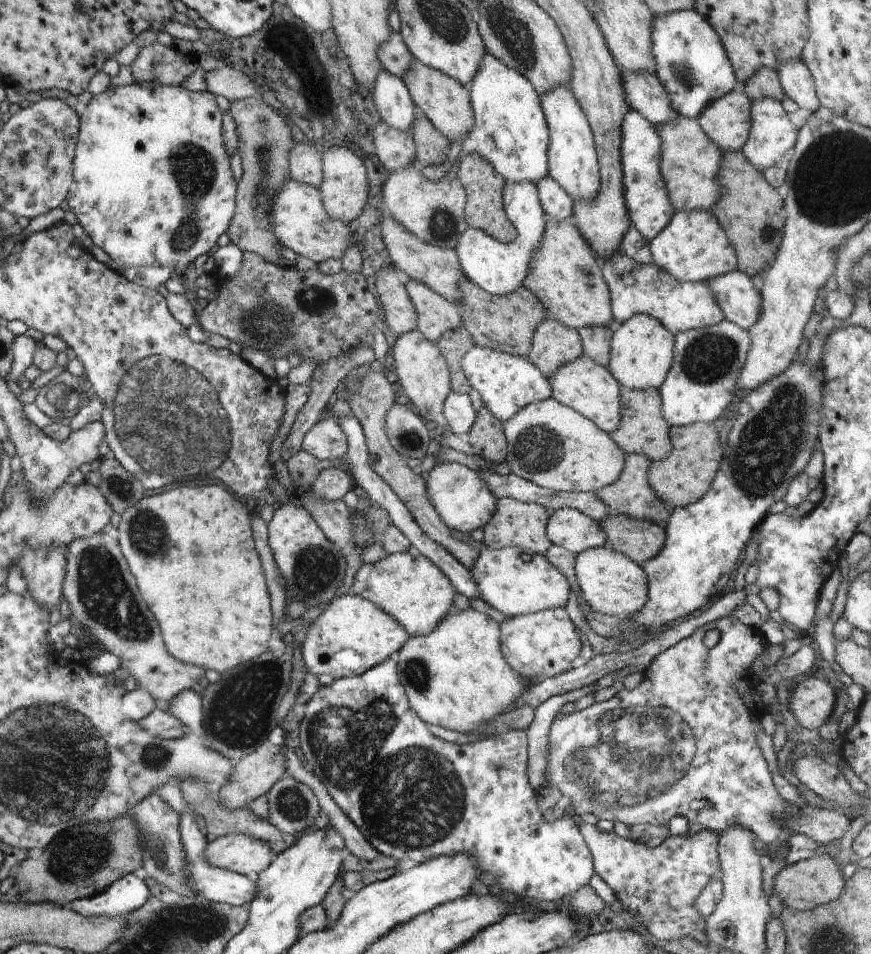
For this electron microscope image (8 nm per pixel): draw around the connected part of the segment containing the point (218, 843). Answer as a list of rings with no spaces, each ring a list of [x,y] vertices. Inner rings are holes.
[[[228,834],[210,839],[204,858],[208,864],[226,868],[243,875],[260,874],[275,858],[268,842],[256,840],[248,834]]]

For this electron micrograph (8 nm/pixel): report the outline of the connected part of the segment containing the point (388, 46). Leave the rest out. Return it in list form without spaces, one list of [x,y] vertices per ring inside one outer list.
[[[392,32],[392,36],[378,48],[378,60],[390,74],[404,78],[410,68],[413,55],[408,50],[399,32]]]

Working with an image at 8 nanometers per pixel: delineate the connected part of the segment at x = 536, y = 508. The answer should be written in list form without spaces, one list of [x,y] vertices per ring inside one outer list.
[[[500,497],[496,500],[496,510],[488,524],[484,526],[484,547],[501,549],[506,546],[517,546],[545,556],[551,542],[547,535],[547,522],[549,516],[544,506],[536,503],[520,502],[508,497]]]

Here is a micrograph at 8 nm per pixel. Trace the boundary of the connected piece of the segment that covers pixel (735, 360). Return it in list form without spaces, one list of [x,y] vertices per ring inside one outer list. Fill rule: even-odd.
[[[726,319],[720,324],[676,334],[670,372],[659,388],[662,418],[670,426],[690,426],[695,422],[718,423],[735,397],[738,376],[750,345],[747,329]]]

